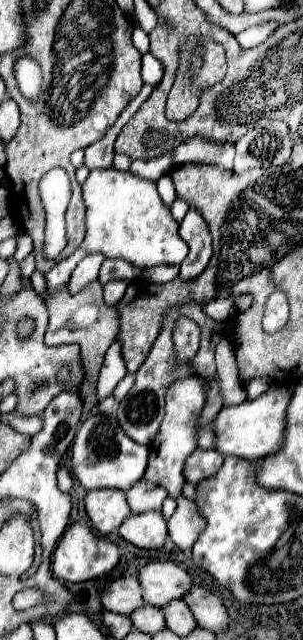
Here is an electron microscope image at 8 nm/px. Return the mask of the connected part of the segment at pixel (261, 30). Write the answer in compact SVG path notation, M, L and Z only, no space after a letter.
M266 21L262 25L254 25L254 27L246 29L246 31L242 31L236 39L238 39L238 43L240 43L242 49L252 49L252 47L264 43L276 31L276 27L280 27L278 21L274 21L274 23Z

